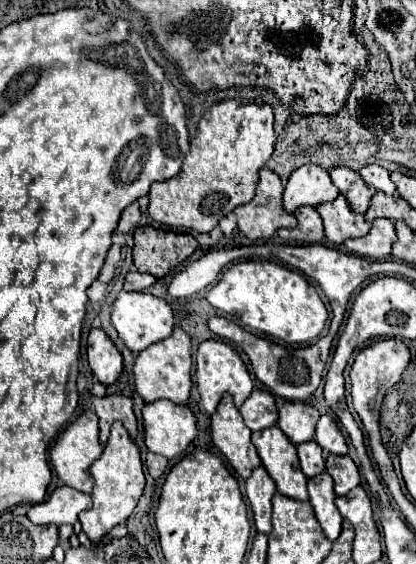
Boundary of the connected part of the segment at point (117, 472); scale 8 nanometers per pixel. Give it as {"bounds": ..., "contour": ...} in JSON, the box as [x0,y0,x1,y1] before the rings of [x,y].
{"bounds":[80,421,144,543],"contour":[[[116,421],[110,431],[110,439],[102,451],[102,455],[92,463],[90,473],[94,477],[94,491],[92,491],[92,509],[84,511],[80,515],[80,523],[84,533],[90,537],[92,543],[98,543],[114,525],[126,521],[134,507],[138,505],[138,499],[144,491],[144,471],[140,461],[138,445],[132,441],[126,427]]]}

